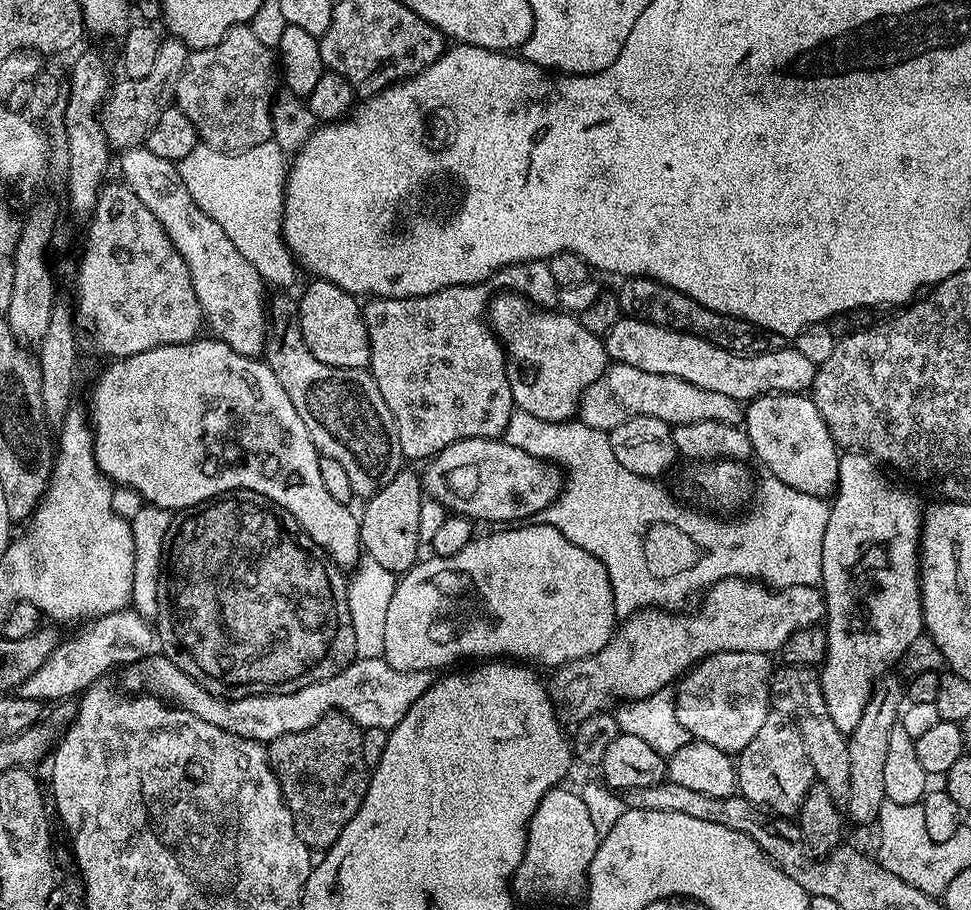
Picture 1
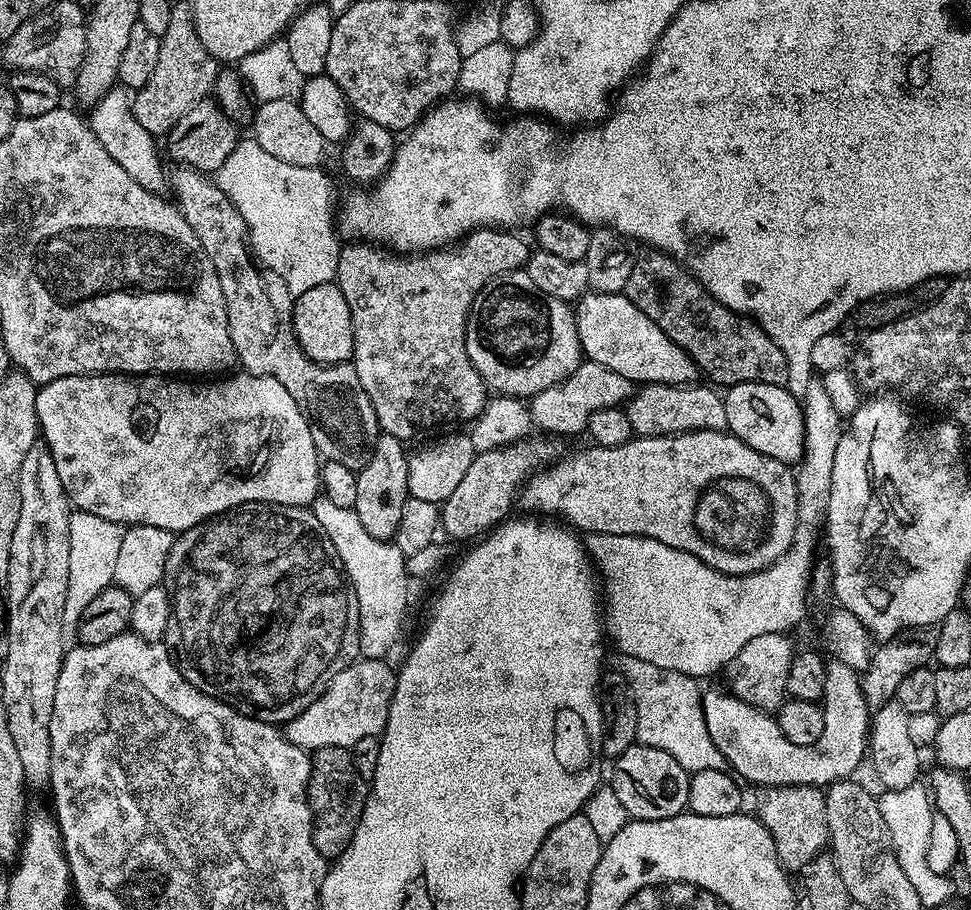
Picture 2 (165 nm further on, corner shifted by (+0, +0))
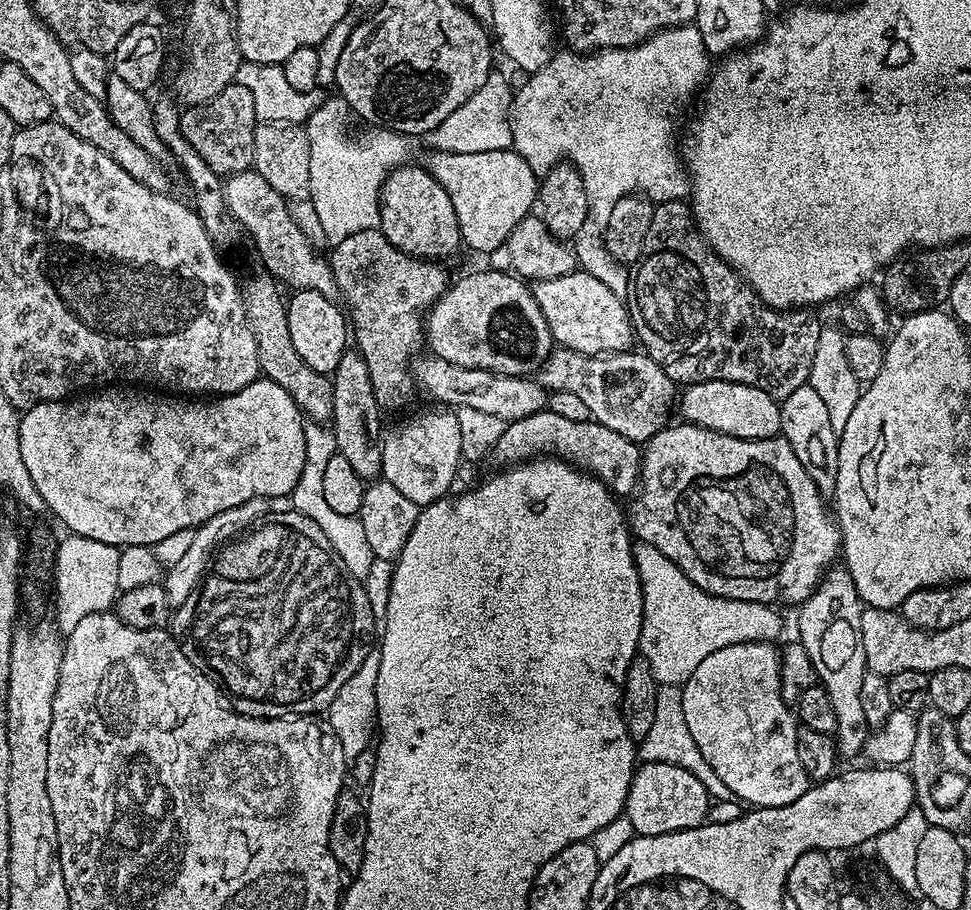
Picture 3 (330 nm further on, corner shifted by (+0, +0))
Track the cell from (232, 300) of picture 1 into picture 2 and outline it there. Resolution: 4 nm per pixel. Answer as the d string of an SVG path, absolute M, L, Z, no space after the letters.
M115 86L102 97L98 103L91 105L90 111L87 113L86 123L91 128L94 138L98 138L98 142L102 142L102 150L106 150L106 154L110 154L110 158L114 158L114 162L118 162L118 166L122 166L122 170L126 170L126 174L130 174L130 178L134 178L134 182L138 182L138 186L142 186L142 190L147 192L163 193L166 188L166 168L160 165L160 152L162 156L162 148L158 145L157 137L151 136L146 130L142 130L142 125L138 123L138 118L134 118L132 113L132 96L129 89L123 86Z

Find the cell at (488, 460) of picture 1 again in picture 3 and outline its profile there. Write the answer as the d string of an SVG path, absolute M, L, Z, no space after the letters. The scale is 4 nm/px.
M679 423L651 436L643 449L638 491L633 504L626 508L633 537L662 550L690 582L711 596L773 606L803 604L820 585L826 569L835 561L832 559L837 559L842 537L829 509L824 509L825 497L798 462L798 454L790 450L790 442L779 434L769 440L743 440L696 424Z

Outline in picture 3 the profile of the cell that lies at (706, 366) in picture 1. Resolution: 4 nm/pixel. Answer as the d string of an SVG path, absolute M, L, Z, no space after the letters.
M577 270L562 278L538 280L531 285L534 298L552 331L552 339L561 348L578 350L587 356L605 352L627 352L634 344L633 317L624 309L625 301L606 290L598 278Z

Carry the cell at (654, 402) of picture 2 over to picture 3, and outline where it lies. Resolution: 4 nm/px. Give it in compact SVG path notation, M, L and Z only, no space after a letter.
M556 346L534 379L545 390L576 395L586 406L591 419L637 442L647 442L666 427L668 415L672 408L674 412L678 400L676 381L664 373L654 358L640 350L587 356L578 350Z

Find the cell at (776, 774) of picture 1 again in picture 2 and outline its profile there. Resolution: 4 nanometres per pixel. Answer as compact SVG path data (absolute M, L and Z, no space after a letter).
M805 784L798 786L782 786L781 788L766 788L759 793L760 812L758 819L770 830L774 838L776 853L780 859L780 864L784 871L789 874L803 873L804 868L815 856L821 855L829 847L828 823L826 822L826 802L825 793L819 787L811 788Z

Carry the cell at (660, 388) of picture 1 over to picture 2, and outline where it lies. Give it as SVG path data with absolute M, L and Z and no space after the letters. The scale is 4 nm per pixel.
M585 359L578 366L578 370L570 374L570 378L550 386L550 390L542 390L537 396L531 397L527 409L532 415L533 425L548 432L544 434L555 434L557 437L576 436L587 429L594 413L598 410L621 407L631 400L633 391L634 385L631 380L622 378L622 374L614 374L614 370L606 370L606 366L598 366L598 362Z

